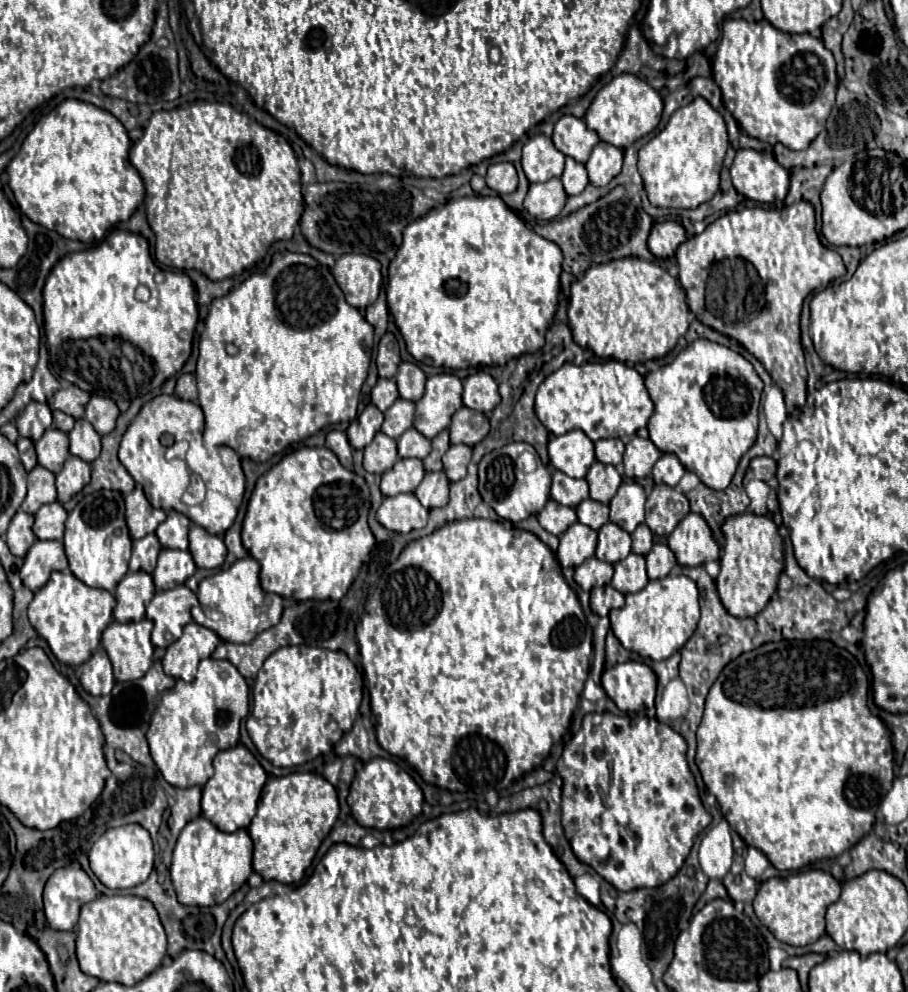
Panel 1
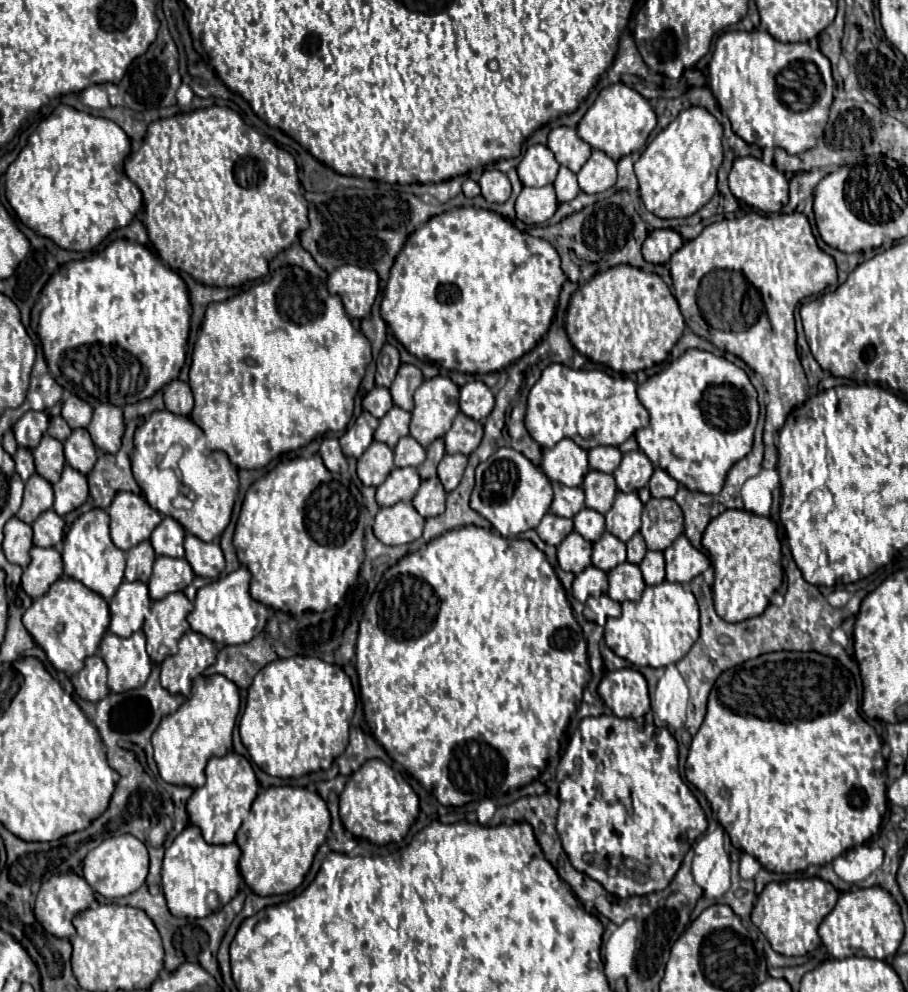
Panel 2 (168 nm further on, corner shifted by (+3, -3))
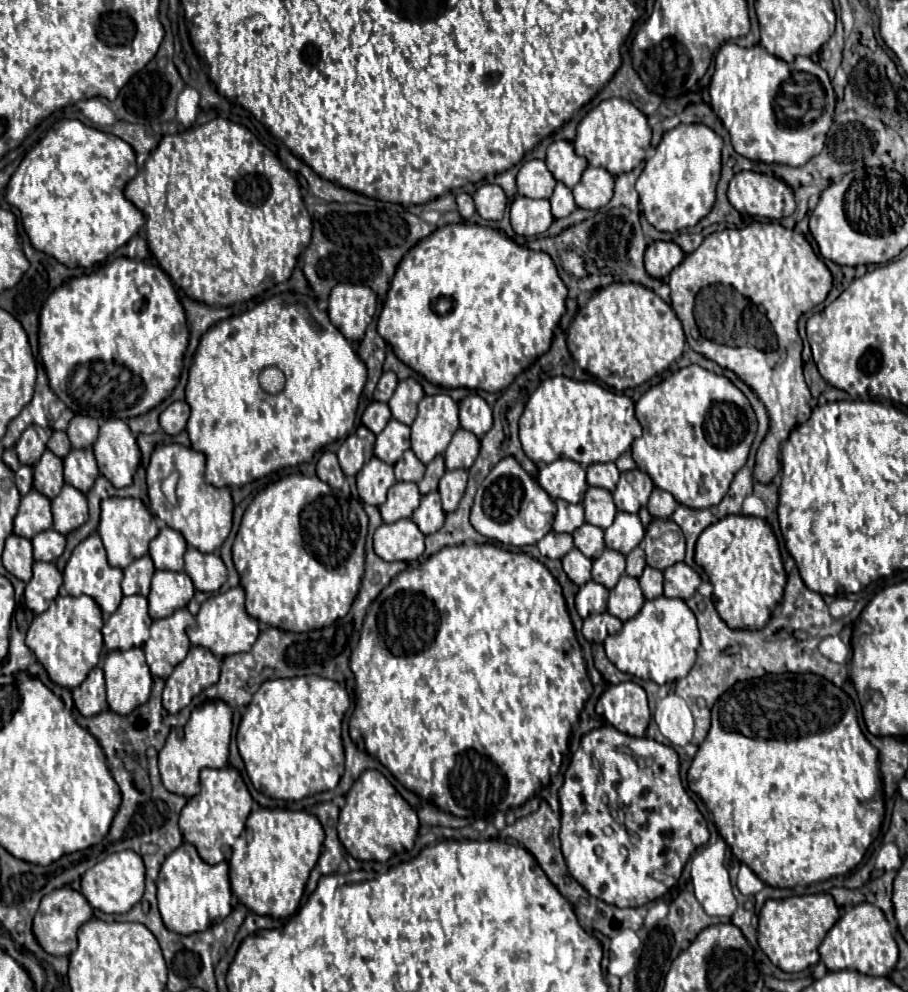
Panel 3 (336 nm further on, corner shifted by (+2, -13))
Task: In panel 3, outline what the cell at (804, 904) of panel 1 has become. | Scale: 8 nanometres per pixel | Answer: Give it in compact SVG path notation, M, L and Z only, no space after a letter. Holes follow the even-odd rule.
M807 894L791 896L785 900L767 900L759 914L759 946L783 972L801 972L819 962L817 948L837 918L839 908L831 894Z

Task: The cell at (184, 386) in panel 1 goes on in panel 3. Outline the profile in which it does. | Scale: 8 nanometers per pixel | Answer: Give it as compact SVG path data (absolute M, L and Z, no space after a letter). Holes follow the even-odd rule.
M171 402L159 416L159 424L165 430L165 434L175 436L181 430L185 430L189 420L189 406L187 402Z

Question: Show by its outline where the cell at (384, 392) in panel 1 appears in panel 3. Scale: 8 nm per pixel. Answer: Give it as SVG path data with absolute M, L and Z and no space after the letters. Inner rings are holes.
M371 402L363 412L363 426L367 426L373 434L379 434L389 420L391 420L391 410L383 402Z

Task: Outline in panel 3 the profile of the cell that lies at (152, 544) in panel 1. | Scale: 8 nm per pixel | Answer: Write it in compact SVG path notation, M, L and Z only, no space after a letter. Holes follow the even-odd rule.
M143 556L143 558L137 558L135 562L135 568L137 568L137 584L139 584L139 594L147 597L151 588L151 580L153 572L155 572L155 566L151 562L149 556Z

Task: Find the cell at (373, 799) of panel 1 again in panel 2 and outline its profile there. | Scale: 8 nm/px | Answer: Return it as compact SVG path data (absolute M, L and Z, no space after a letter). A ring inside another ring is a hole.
M378 758L368 760L360 770L356 770L346 782L344 792L340 794L340 818L346 830L380 846L400 842L408 834L418 812L420 808L416 792L410 788L400 772L392 770Z

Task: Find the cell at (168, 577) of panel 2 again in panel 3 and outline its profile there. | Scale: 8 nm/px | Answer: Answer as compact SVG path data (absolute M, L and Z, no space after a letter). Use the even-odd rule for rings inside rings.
M159 570L153 576L151 592L149 592L149 616L167 618L179 608L185 608L193 598L195 588L191 578L185 572L167 572Z

